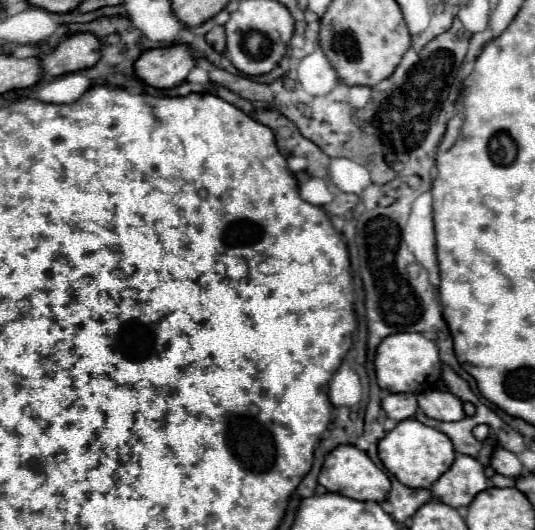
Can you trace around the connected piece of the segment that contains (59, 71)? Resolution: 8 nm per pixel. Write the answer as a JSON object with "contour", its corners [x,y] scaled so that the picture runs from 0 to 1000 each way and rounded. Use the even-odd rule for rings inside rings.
{"contour":[[[138,64],[108,83],[108,91],[75,113],[79,140],[105,147],[127,136],[172,128],[187,109],[187,75],[172,64]]]}

